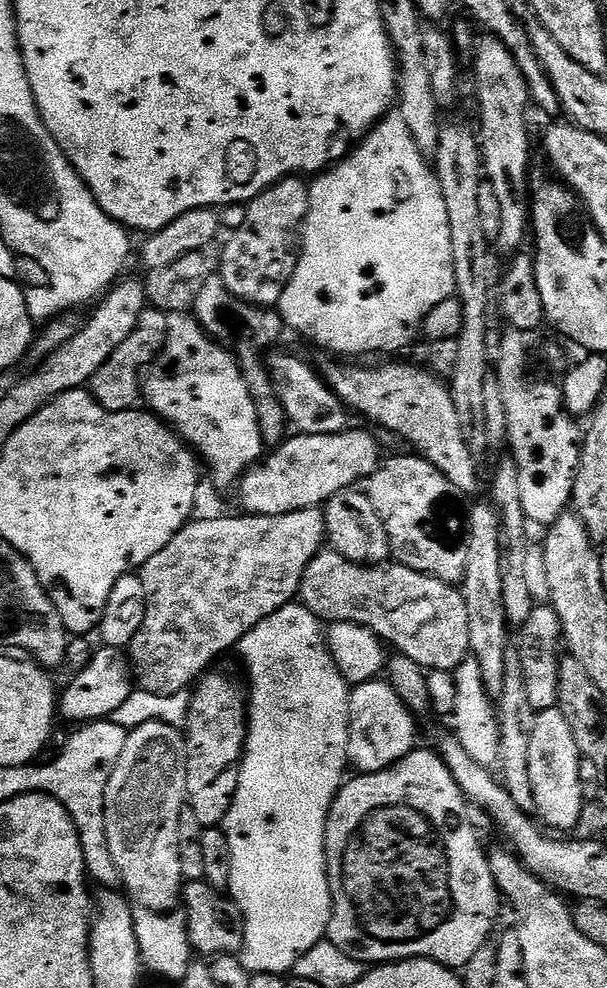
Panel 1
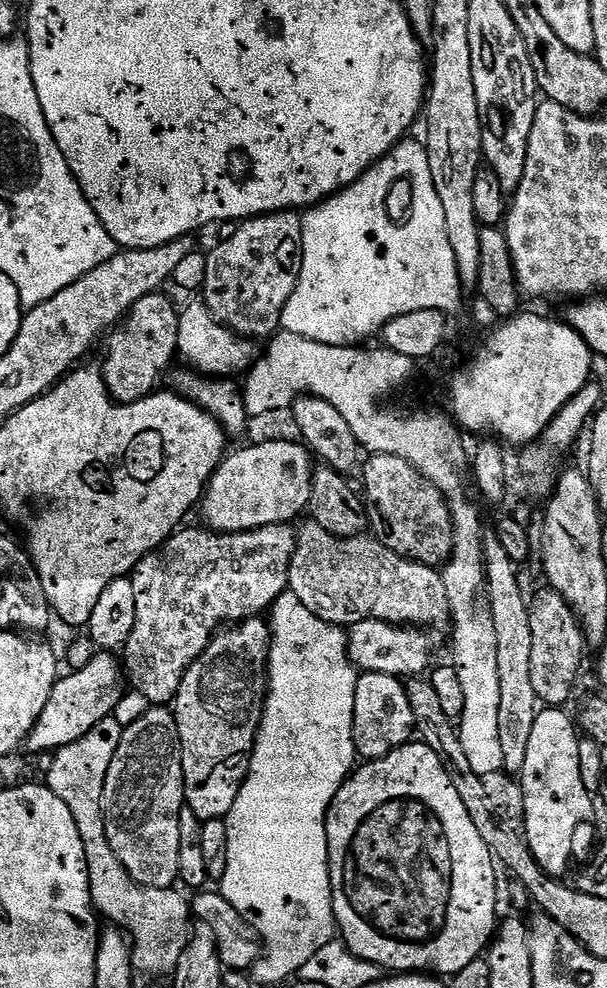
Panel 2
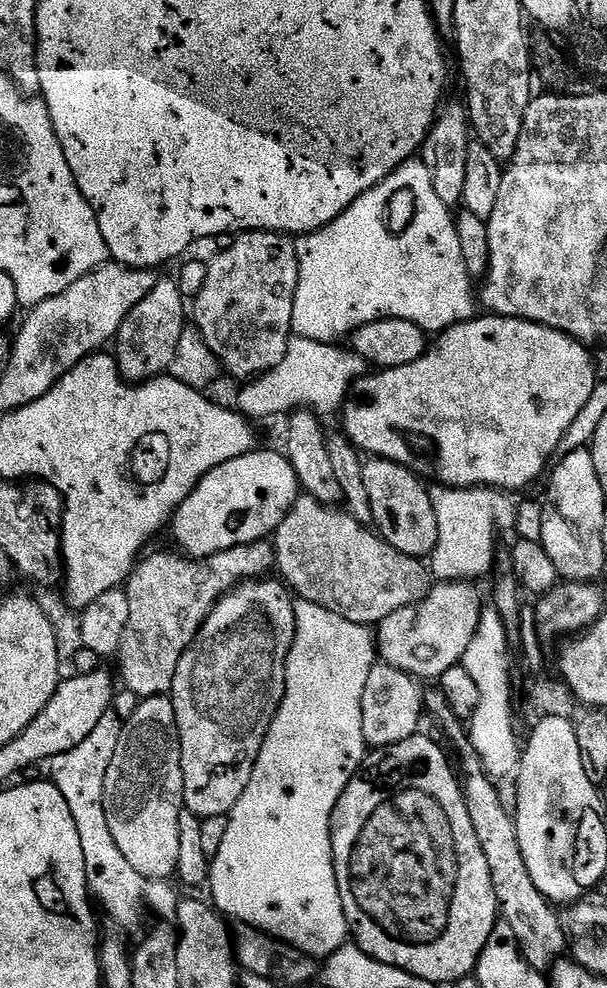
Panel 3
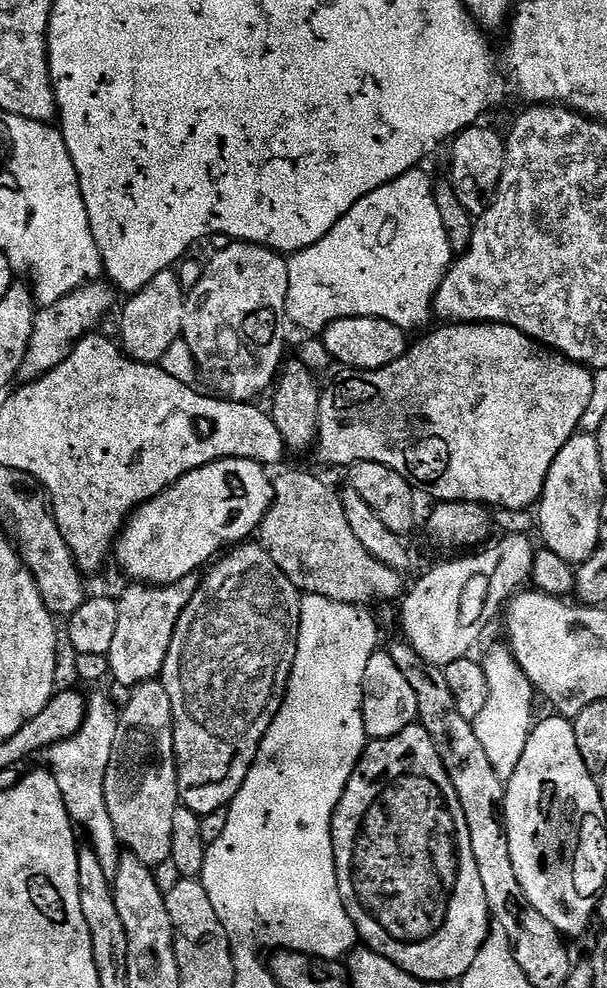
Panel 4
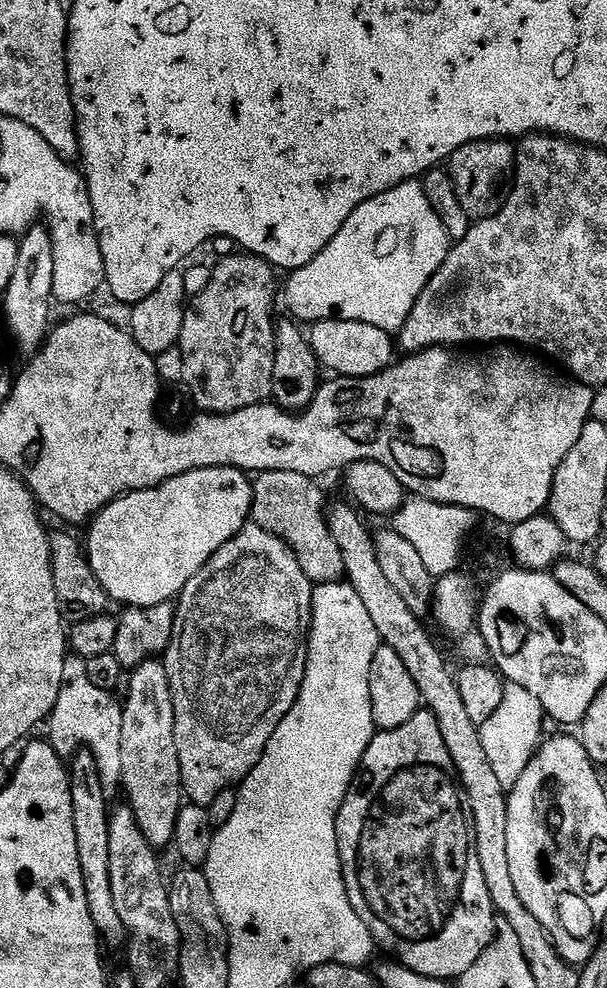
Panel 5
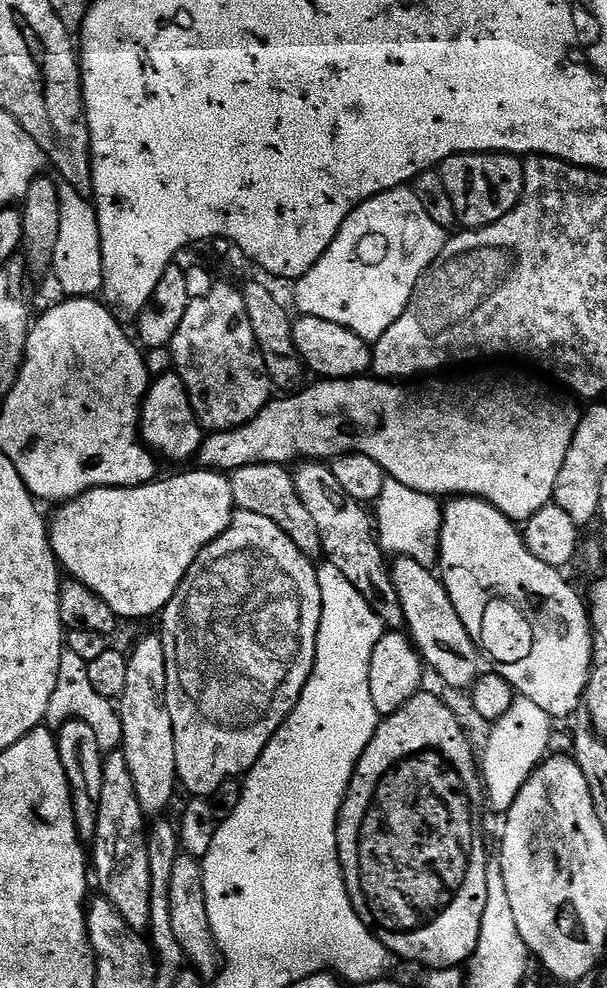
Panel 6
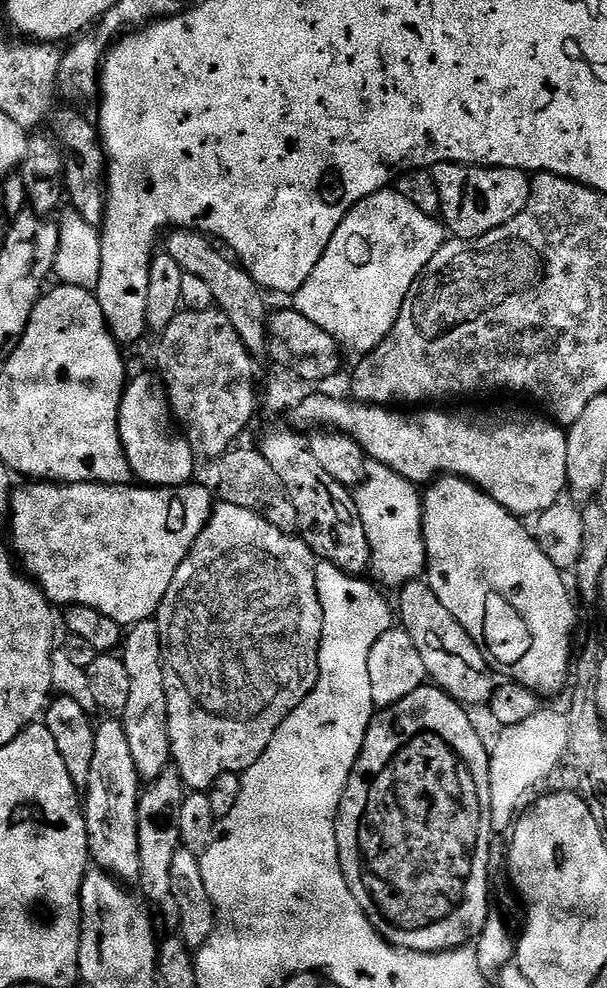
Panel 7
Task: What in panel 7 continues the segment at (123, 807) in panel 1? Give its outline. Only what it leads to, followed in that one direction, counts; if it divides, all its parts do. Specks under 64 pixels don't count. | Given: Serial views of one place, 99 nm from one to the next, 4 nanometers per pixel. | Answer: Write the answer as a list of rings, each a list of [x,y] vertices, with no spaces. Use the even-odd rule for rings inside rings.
[[[155,619],[143,620],[127,629],[126,639],[122,644],[122,655],[126,662],[126,670],[130,673],[130,702],[126,702],[122,713],[126,738],[130,738],[130,754],[134,754],[134,766],[138,770],[141,781],[151,782],[157,780],[164,772],[169,771],[172,764],[172,747],[170,746],[168,711],[166,710],[164,651]]]

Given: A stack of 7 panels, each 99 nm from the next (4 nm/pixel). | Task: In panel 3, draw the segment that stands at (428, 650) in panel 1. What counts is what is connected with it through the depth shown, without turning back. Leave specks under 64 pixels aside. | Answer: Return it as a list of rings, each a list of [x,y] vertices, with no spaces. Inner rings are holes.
[[[301,494],[294,506],[282,518],[274,533],[276,549],[275,567],[283,583],[299,599],[309,600],[331,612],[337,612],[355,624],[379,625],[394,610],[416,604],[427,596],[430,587],[430,572],[415,556],[407,556],[390,546],[371,527],[359,524],[347,510],[340,506],[323,504],[314,497]]]

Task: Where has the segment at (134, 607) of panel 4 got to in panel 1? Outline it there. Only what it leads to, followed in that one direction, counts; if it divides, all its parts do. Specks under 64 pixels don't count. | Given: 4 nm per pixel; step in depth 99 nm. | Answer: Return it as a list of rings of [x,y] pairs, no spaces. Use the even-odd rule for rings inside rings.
[[[307,508],[306,510],[294,510],[290,514],[278,514],[277,516],[239,515],[216,516],[213,520],[193,519],[184,525],[182,531],[174,534],[174,538],[170,538],[170,542],[166,542],[166,546],[162,546],[162,550],[158,550],[158,554],[154,554],[150,561],[144,563],[138,570],[142,588],[146,595],[146,615],[143,618],[141,629],[138,630],[138,634],[129,644],[128,661],[133,679],[141,691],[159,696],[173,696],[179,692],[188,692],[215,665],[212,663],[223,652],[228,652],[231,648],[233,651],[239,645],[241,638],[250,634],[250,630],[254,630],[254,626],[258,626],[258,622],[262,622],[267,616],[274,614],[282,606],[293,603],[299,597],[300,583],[304,577],[306,566],[310,566],[312,559],[322,551],[326,544],[326,522],[324,521],[323,511],[320,508]]]

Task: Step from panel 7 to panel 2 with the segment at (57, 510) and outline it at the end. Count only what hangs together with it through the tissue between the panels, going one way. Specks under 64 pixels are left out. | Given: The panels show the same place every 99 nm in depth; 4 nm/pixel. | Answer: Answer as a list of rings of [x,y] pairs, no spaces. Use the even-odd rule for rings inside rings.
[[[264,440],[233,456],[225,455],[202,497],[203,523],[211,531],[249,532],[271,524],[287,524],[307,509],[314,456],[303,443],[293,440]]]

